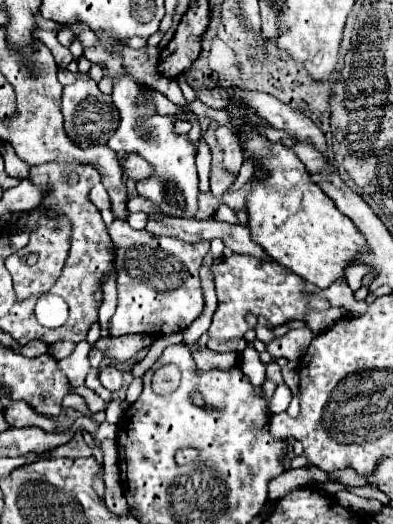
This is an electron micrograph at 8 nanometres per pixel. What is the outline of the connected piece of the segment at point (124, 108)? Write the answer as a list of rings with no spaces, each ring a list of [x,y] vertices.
[[[98,34],[98,38],[102,40],[102,46],[84,48],[84,56],[92,64],[106,66],[108,74],[112,72],[120,74],[120,80],[114,80],[114,90],[112,90],[114,104],[120,110],[120,126],[116,134],[108,140],[108,146],[114,152],[120,152],[120,150],[136,152],[142,158],[146,158],[150,164],[154,164],[156,168],[154,176],[140,182],[140,192],[138,192],[140,196],[154,202],[164,214],[178,216],[178,218],[194,218],[198,212],[198,176],[196,176],[196,164],[194,164],[196,152],[192,144],[188,142],[186,136],[174,134],[174,118],[154,114],[152,106],[134,104],[134,98],[140,94],[142,86],[122,70],[120,58],[110,52],[110,46],[116,46],[118,42],[112,42],[112,38],[104,38],[102,34]]]

